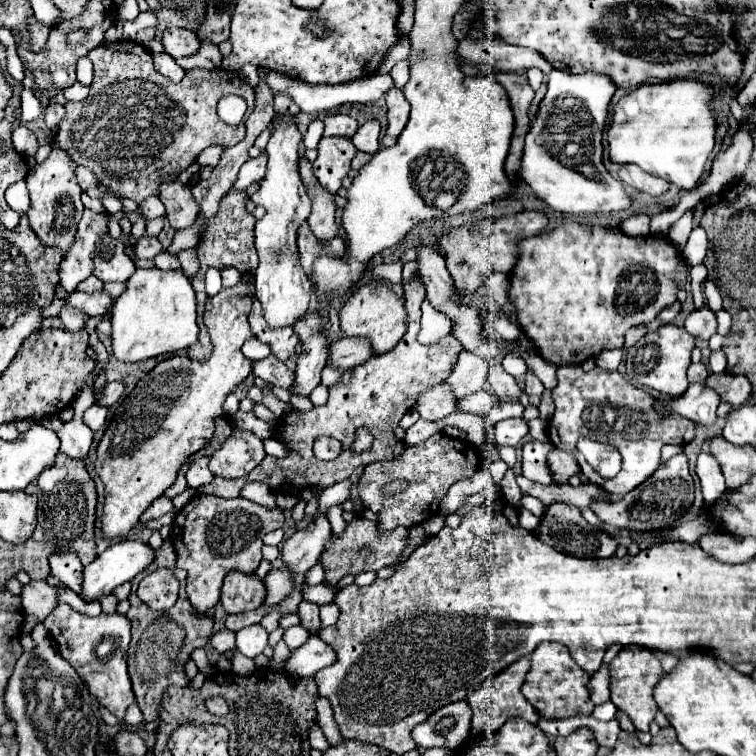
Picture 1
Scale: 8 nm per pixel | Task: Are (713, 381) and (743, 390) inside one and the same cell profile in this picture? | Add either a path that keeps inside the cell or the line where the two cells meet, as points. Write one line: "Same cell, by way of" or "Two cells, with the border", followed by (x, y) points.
Same cell, by way of (729, 387)

